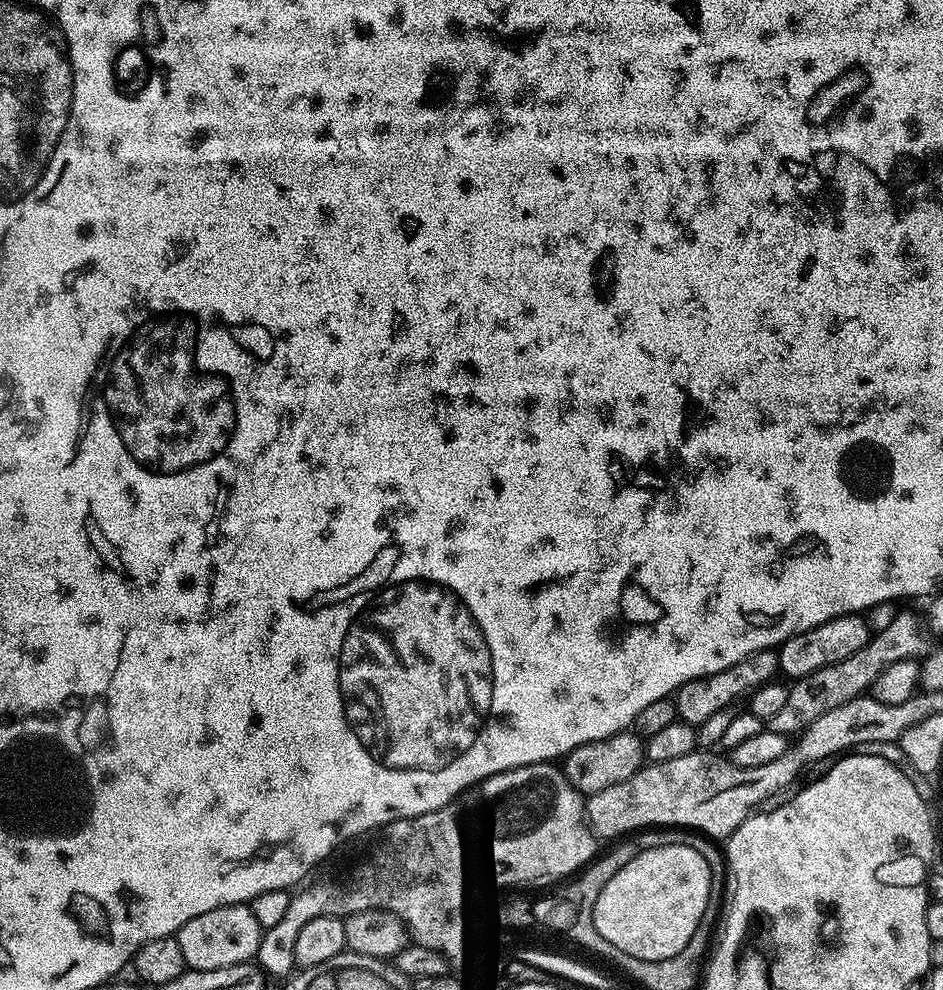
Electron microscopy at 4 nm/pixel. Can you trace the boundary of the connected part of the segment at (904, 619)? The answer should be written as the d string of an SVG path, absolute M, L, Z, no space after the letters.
M897 611L894 622L890 622L886 630L875 633L868 644L858 650L858 654L850 654L850 658L842 662L831 664L822 670L814 670L809 676L799 677L789 687L786 703L780 707L778 714L767 720L767 727L783 736L795 737L808 728L810 722L818 722L818 718L822 718L826 710L834 710L834 706L842 706L842 702L850 702L855 696L865 695L871 689L874 678L886 666L898 660L919 657L925 651L923 635L925 633L922 631L921 621L920 624L916 621L914 613Z

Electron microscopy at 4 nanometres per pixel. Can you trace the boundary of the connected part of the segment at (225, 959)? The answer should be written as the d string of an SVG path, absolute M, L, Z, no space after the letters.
M227 904L214 910L206 910L206 914L198 914L198 918L190 918L190 922L186 922L175 932L174 939L189 969L218 970L222 966L251 961L260 945L261 935L261 926L248 906Z

